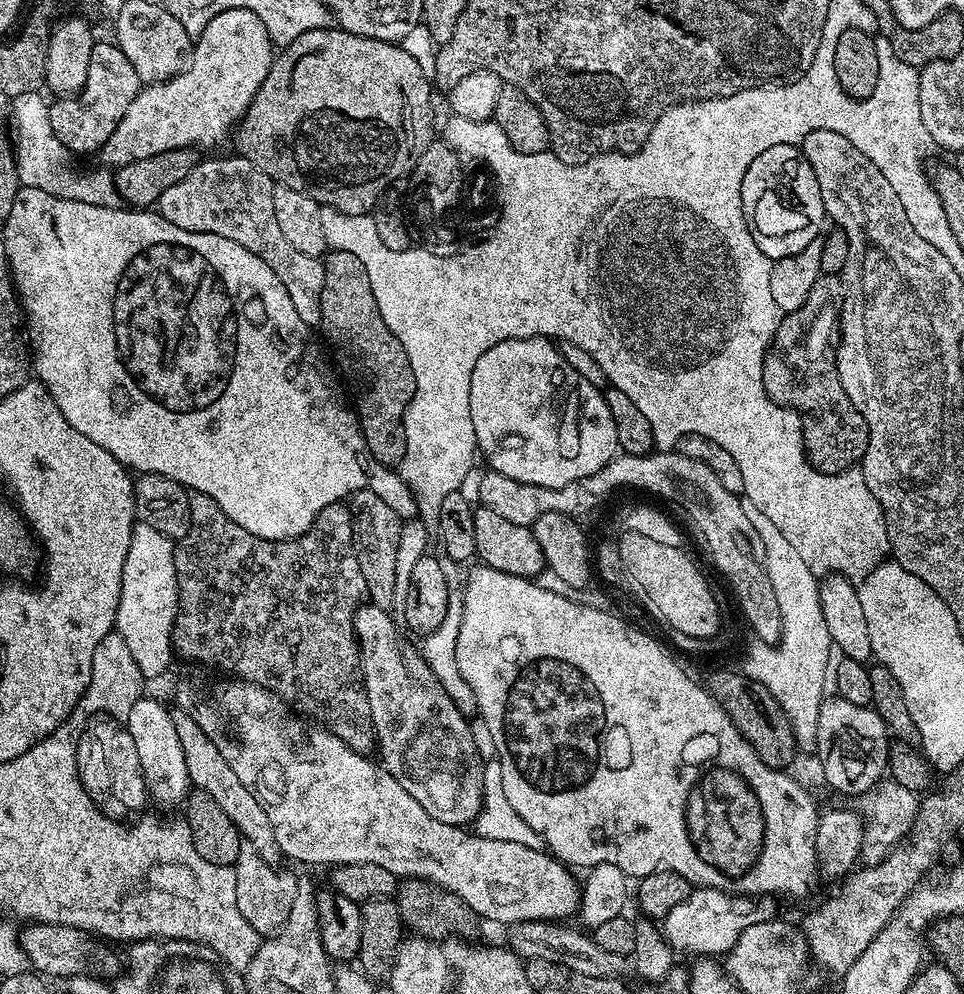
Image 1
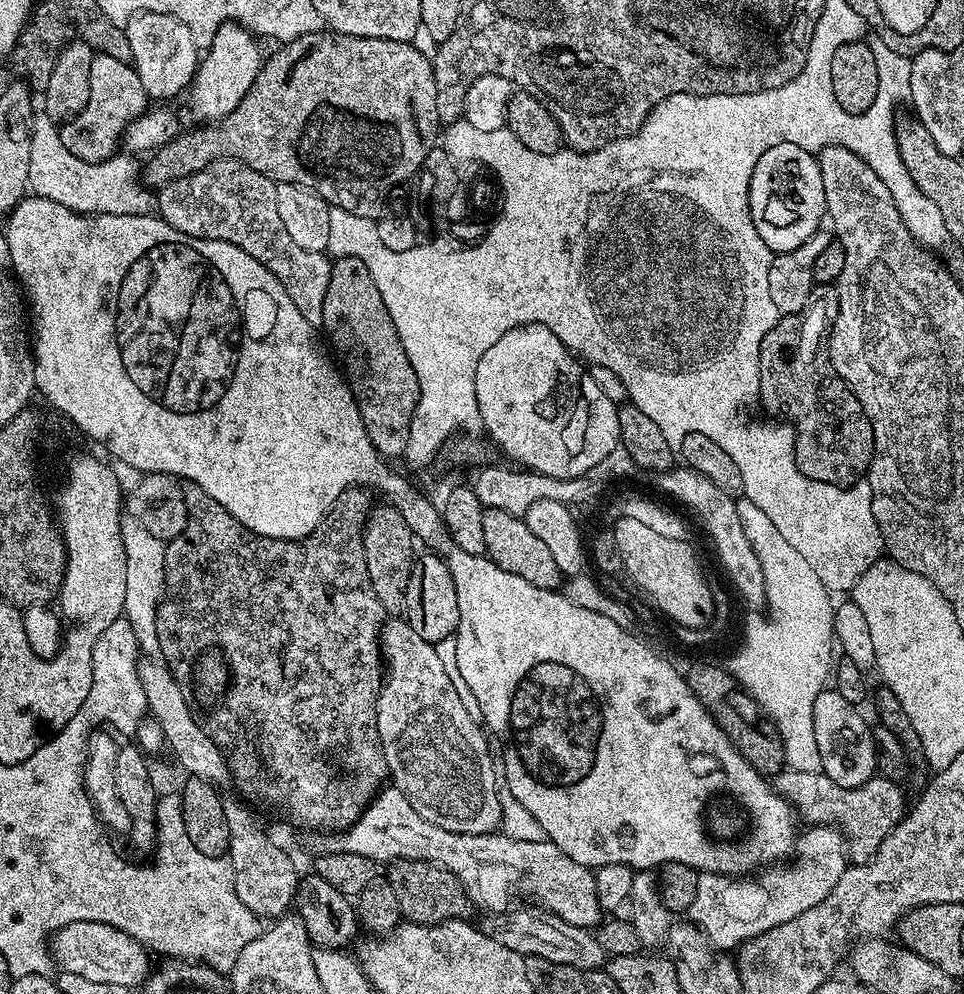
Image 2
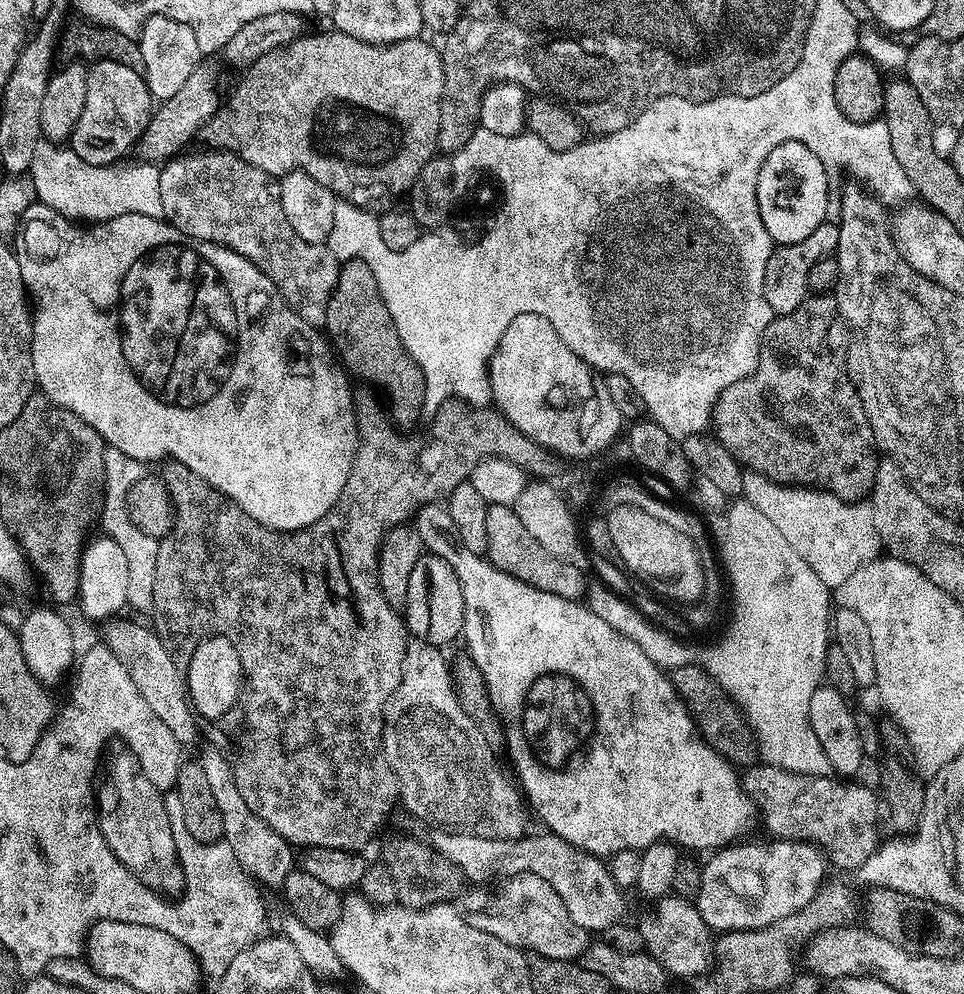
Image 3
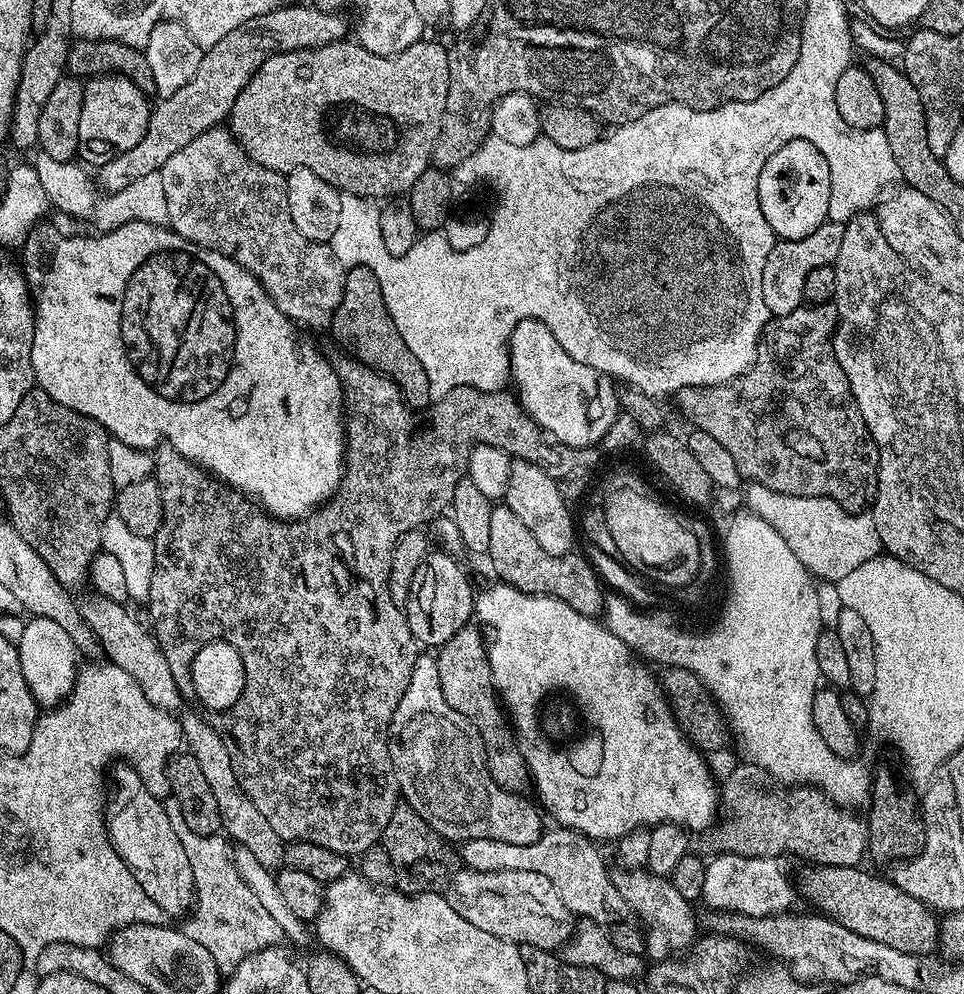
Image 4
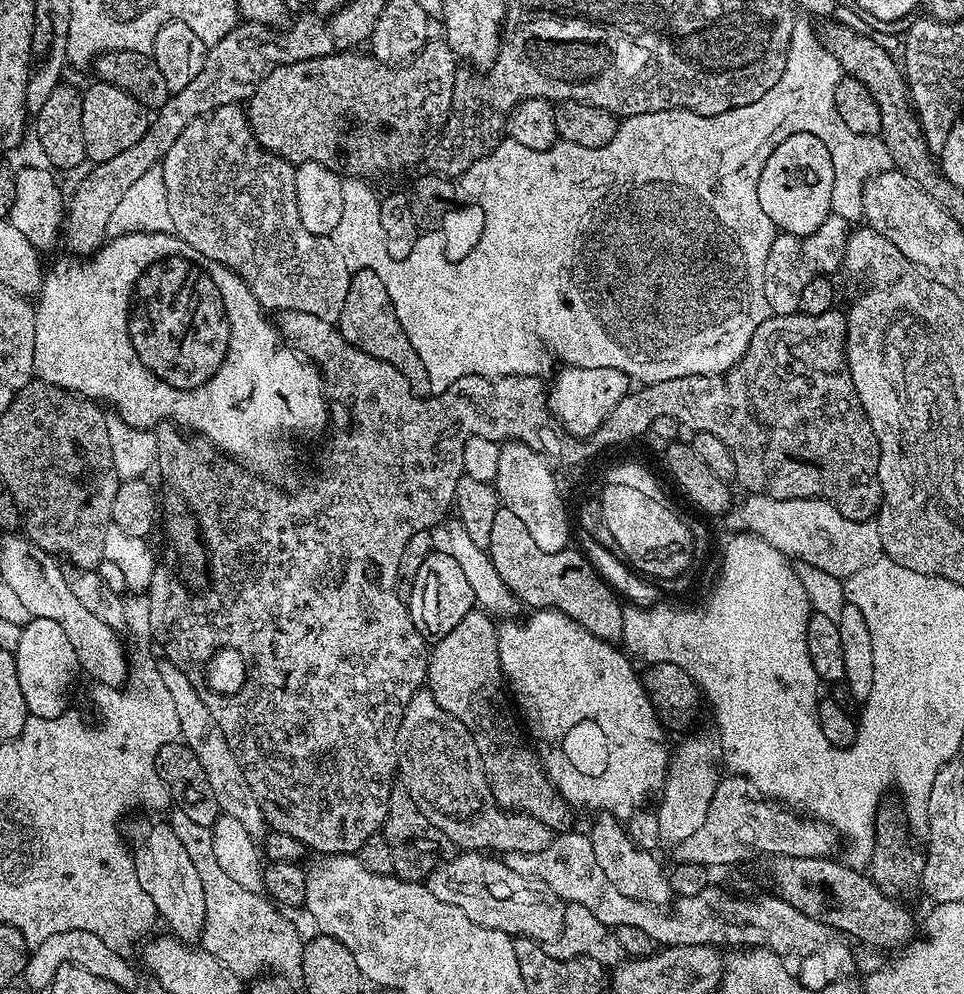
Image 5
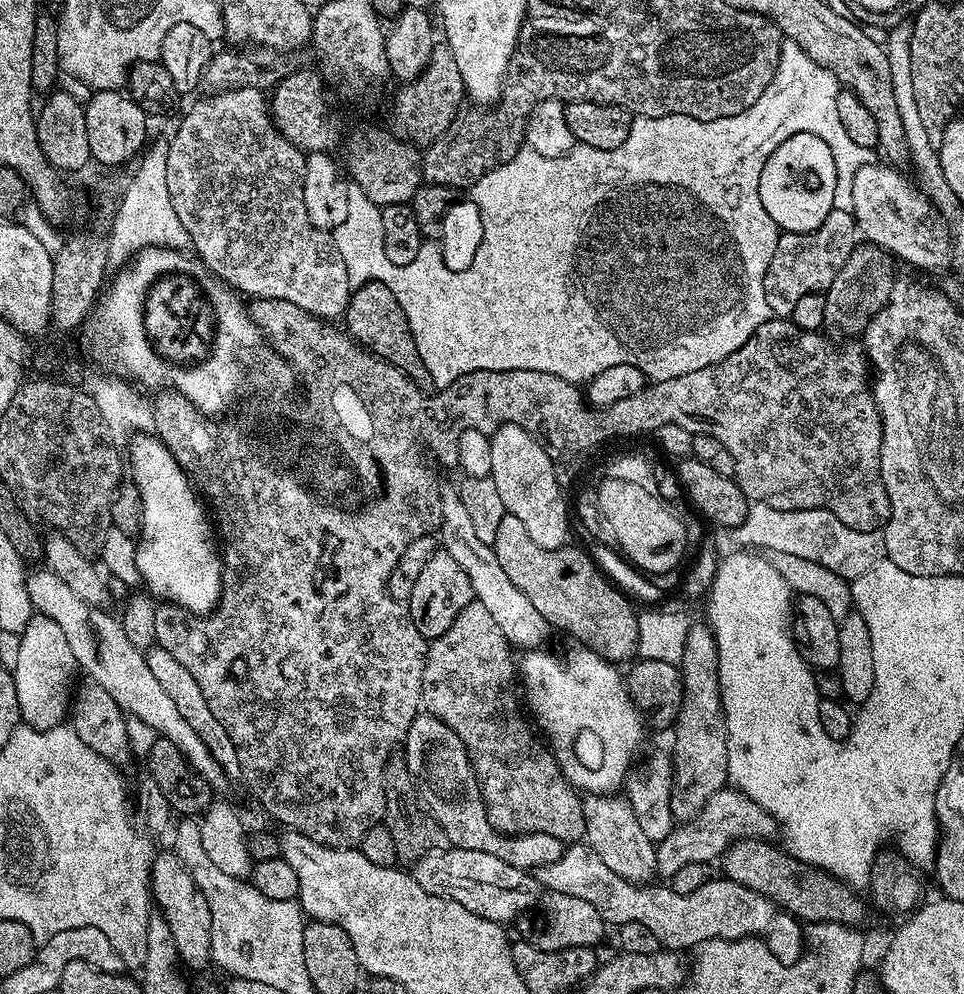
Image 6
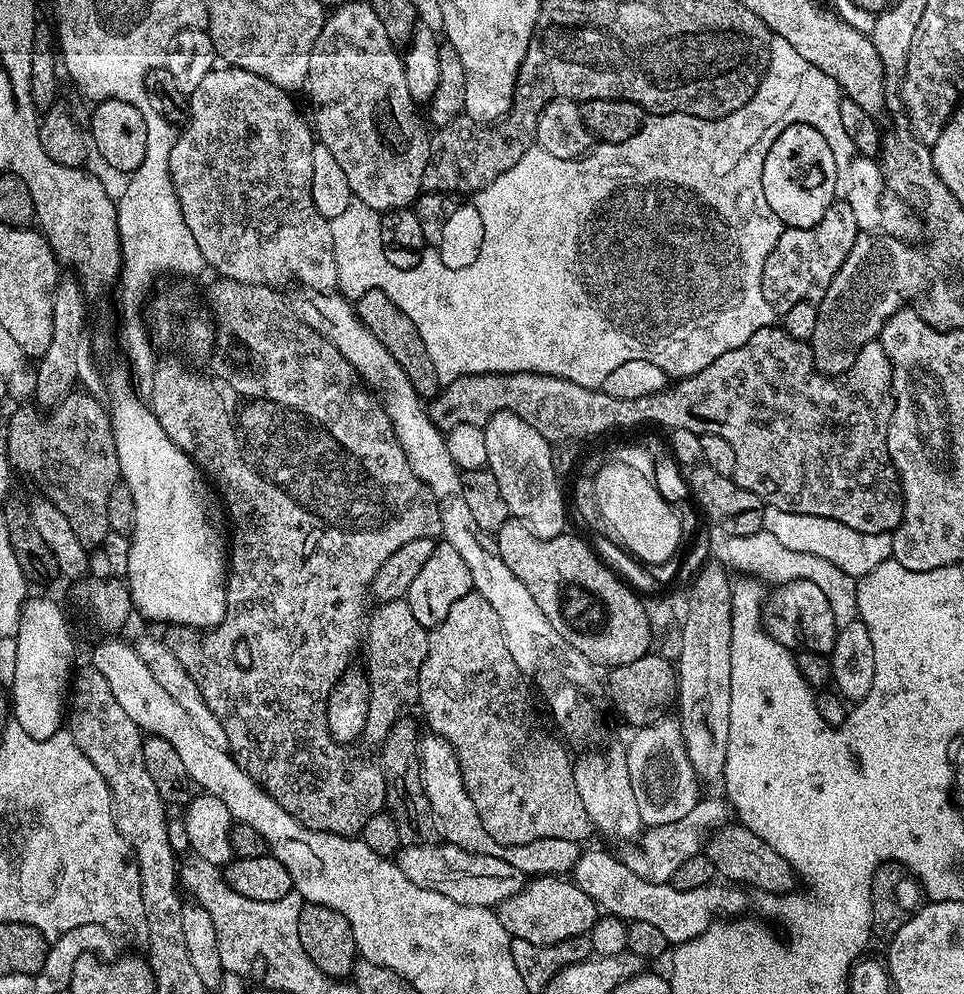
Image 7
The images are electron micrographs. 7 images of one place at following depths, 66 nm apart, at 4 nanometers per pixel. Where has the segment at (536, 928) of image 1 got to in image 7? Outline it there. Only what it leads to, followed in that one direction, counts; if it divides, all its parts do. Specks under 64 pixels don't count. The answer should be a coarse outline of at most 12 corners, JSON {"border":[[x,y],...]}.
{"border":[[447,842],[401,847],[414,886],[495,909],[526,877]]}

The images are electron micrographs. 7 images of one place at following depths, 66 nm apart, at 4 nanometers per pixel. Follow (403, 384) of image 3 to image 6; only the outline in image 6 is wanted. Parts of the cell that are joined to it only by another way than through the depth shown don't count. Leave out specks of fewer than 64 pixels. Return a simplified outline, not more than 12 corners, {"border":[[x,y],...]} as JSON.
{"border":[[382,281],[351,289],[342,324],[355,343],[433,387],[406,314]]}

